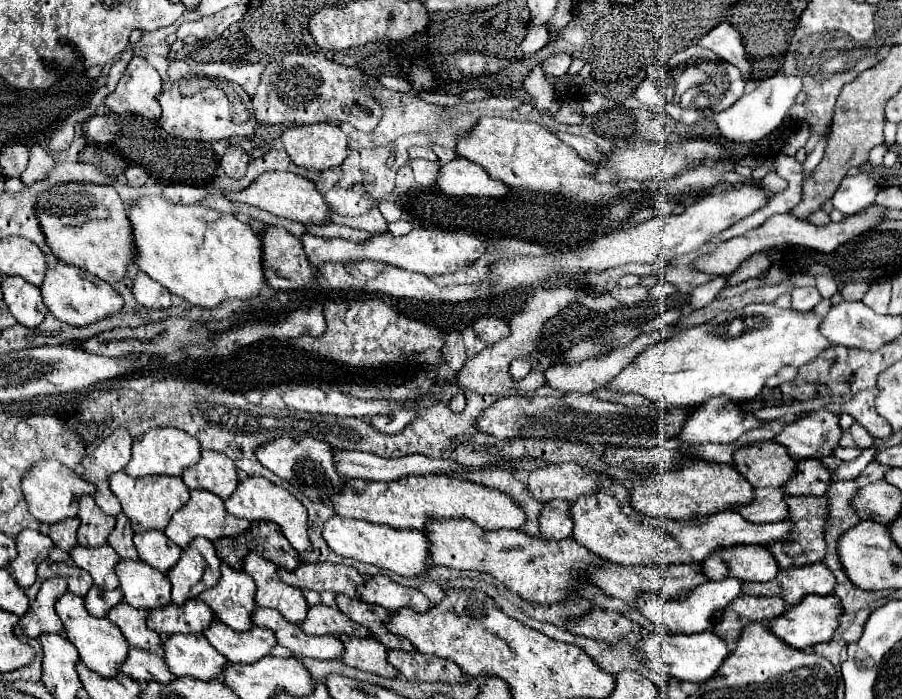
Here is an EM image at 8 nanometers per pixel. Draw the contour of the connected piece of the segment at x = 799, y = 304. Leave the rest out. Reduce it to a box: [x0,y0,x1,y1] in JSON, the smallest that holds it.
[792,286,822,312]

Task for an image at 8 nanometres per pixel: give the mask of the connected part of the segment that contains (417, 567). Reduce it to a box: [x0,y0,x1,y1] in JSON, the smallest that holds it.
[322,514,428,578]

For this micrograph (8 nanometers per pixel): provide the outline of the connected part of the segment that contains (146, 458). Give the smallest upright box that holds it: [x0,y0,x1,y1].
[124,428,200,478]

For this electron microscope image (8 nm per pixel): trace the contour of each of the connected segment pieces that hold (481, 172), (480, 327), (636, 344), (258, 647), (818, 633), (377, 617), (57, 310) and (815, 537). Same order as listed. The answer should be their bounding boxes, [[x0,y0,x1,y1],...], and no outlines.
[[434,156,514,198],[472,318,510,344],[546,328,668,392],[202,620,276,662],[768,594,842,650],[334,594,414,652],[40,260,124,326],[766,496,826,568]]

